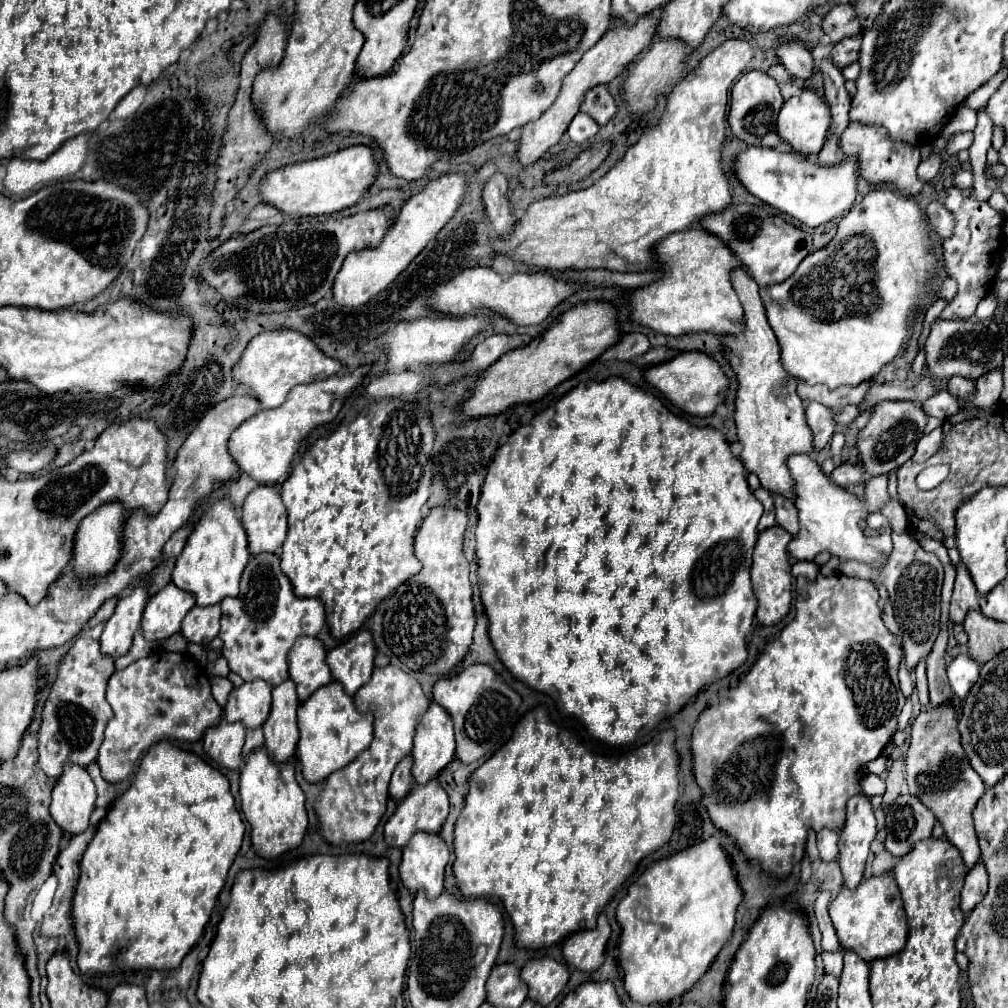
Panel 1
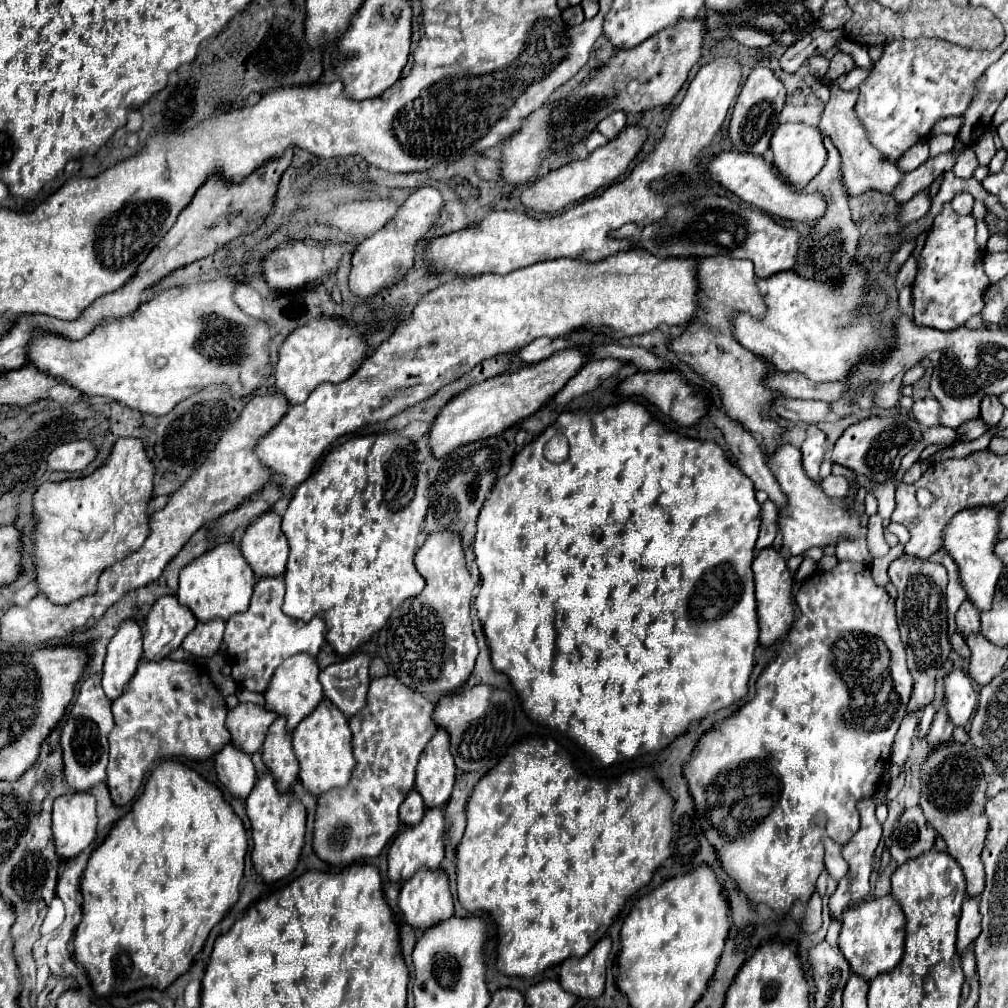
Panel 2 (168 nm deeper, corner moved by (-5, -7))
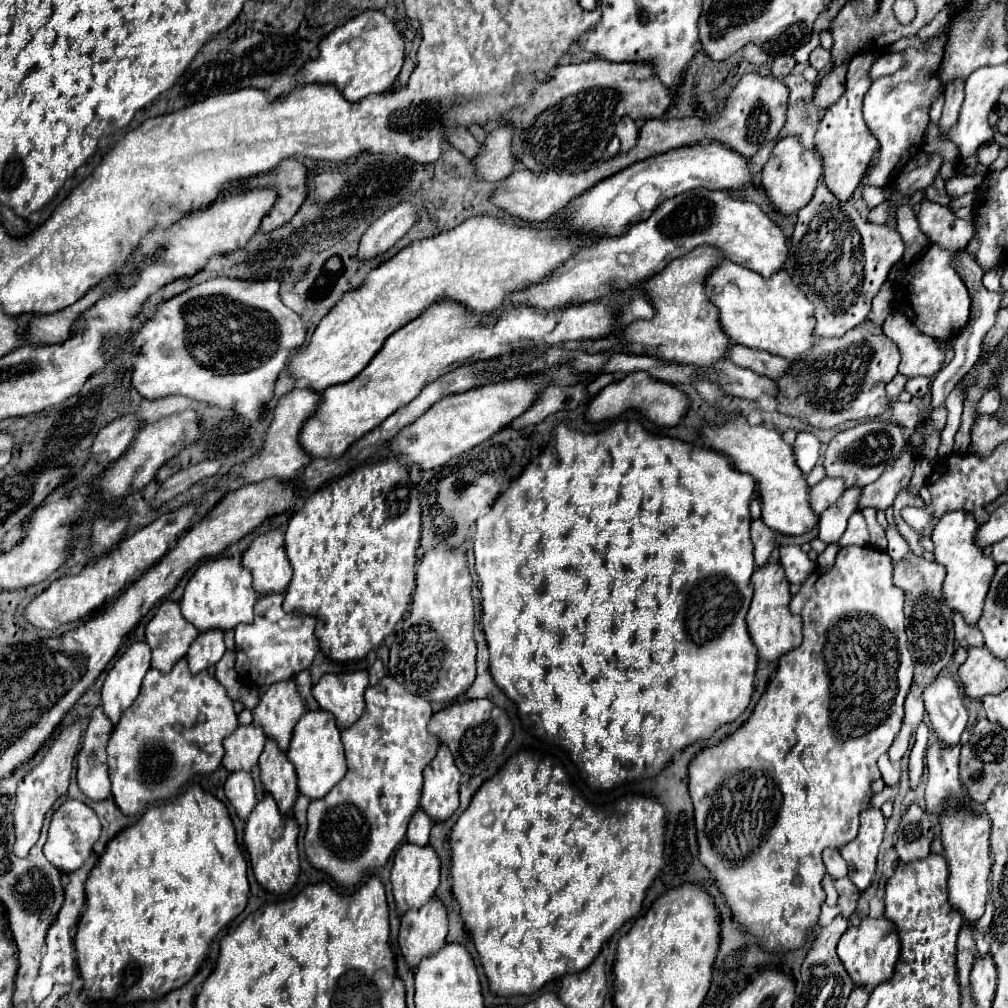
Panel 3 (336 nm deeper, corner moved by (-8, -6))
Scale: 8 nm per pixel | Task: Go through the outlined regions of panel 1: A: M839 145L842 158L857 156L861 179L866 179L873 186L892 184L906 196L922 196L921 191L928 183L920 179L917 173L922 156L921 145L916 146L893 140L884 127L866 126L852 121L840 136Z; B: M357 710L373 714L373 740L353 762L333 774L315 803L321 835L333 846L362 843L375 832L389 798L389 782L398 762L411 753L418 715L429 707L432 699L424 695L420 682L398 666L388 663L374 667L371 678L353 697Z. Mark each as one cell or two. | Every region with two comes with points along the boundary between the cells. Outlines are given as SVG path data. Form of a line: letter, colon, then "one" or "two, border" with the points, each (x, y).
A: one
B: one

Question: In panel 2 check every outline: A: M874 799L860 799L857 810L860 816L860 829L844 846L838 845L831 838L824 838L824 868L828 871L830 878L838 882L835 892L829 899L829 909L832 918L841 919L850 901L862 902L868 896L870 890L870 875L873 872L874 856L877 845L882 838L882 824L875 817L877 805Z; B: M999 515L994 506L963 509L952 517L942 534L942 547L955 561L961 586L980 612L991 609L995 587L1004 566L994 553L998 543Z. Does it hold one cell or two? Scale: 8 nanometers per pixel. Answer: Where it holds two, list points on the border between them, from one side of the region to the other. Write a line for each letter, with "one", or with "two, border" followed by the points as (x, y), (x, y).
A: two, border (842, 846), (841, 853), (846, 863), (847, 871), (837, 881)
B: one

